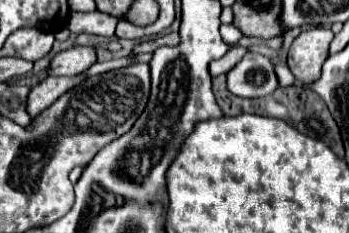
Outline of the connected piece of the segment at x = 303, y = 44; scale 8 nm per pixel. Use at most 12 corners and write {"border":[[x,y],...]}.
{"border":[[331,29],[299,33],[287,65],[299,83],[319,79]]}

